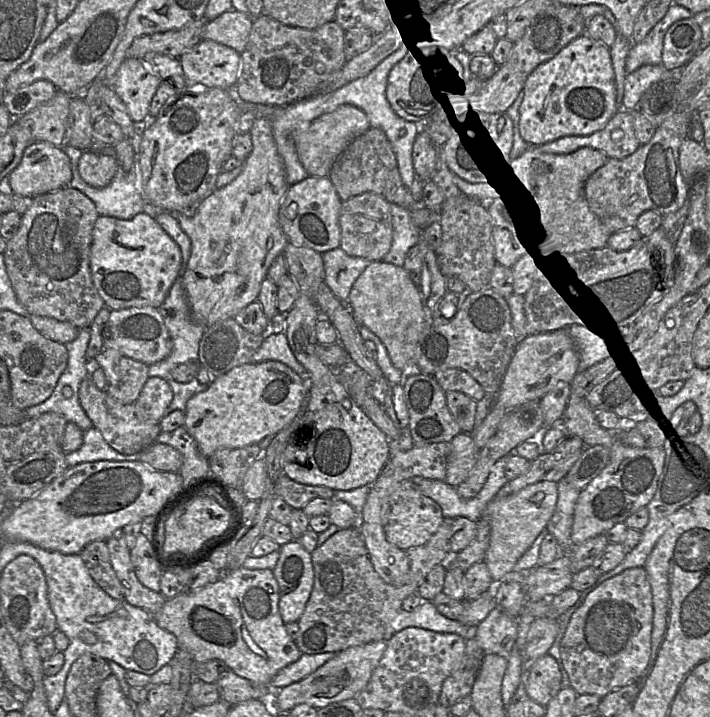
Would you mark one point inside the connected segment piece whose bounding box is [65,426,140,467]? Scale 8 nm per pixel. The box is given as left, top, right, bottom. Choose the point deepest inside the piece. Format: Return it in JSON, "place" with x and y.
{"place":[94,448]}

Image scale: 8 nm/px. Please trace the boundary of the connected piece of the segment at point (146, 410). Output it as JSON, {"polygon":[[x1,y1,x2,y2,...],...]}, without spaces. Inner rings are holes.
{"polygon":[[149,376,135,401,138,417,146,422,160,422,173,398,173,391,167,380]]}

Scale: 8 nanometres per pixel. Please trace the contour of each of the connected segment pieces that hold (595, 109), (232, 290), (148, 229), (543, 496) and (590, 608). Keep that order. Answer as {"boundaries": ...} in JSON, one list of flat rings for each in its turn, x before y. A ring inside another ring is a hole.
{"boundaries":[[[583,34,527,77,520,105,520,129,530,145,563,135,586,135,602,129,618,112,610,47]],[[257,117,249,132,253,148,242,162,240,174,226,186,215,189,210,195,199,202,191,211,177,214,182,230,191,240,191,255,182,283,193,319,206,327,234,316,257,301,261,284,274,259,283,255,289,242,284,234,280,221,279,210,289,184,282,158,274,140,272,123,267,117]],[[140,212,124,220,99,215,92,234,90,270,92,281,110,310,128,307,159,307,179,275,181,249,156,221]],[[541,481,528,485,507,497,495,497,486,505,483,515,489,520,491,530,485,562,494,581,494,586,504,575,514,570,517,561,532,546,540,532,546,528,555,511,557,497,557,483]],[[633,567,613,576,592,590,573,613,560,643,560,656,570,686,578,695,604,697,608,693,638,682,648,667,653,626,652,591,644,567]]]}

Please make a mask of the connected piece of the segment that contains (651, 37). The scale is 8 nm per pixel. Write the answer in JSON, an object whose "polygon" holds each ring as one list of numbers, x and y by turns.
{"polygon":[[673,3,645,39,632,44,626,59,626,73,631,73,643,65,662,64,664,38,668,29,676,21,688,18,694,19,694,14,687,8]]}

